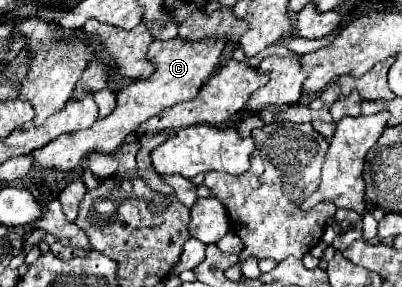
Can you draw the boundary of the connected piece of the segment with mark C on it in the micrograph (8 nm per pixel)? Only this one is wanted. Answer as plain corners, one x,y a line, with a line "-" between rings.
153,41
147,51
147,61
153,61
155,71
147,81
137,81
131,85
125,85
117,89
117,107
111,115
105,119
95,121
89,129
61,135
55,141
49,141
49,145
43,145
29,153
33,159
35,169
55,169
55,171
73,171
81,157
89,155
91,151
97,153
113,153
123,139
133,133
143,121
155,117
167,107
173,107
177,103
189,101
197,95
197,89
207,81
207,77
213,73
213,69
219,65
219,55
223,51
225,41
197,41
197,45
189,45
189,41

